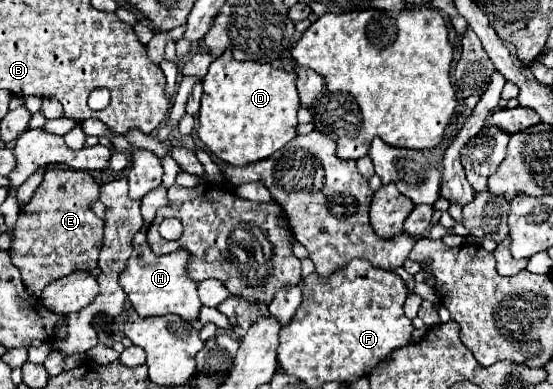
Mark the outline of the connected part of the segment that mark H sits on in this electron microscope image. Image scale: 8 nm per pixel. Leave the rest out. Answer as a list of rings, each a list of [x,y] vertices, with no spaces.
[[[138,231],[132,239],[132,255],[126,261],[124,271],[120,273],[120,285],[128,295],[128,301],[136,309],[140,317],[152,317],[152,315],[166,315],[176,313],[186,321],[198,319],[198,311],[202,307],[196,287],[198,283],[188,279],[188,251],[180,249],[170,255],[154,255],[154,251],[144,241],[146,235]]]

